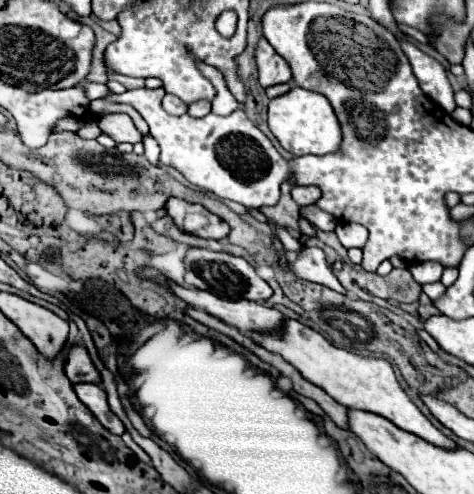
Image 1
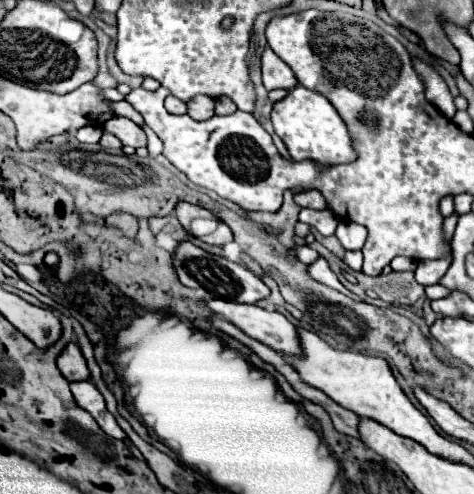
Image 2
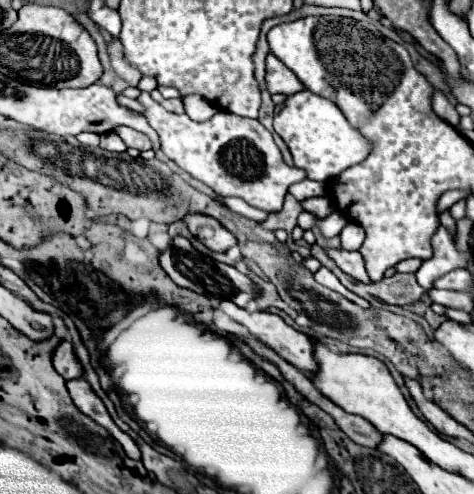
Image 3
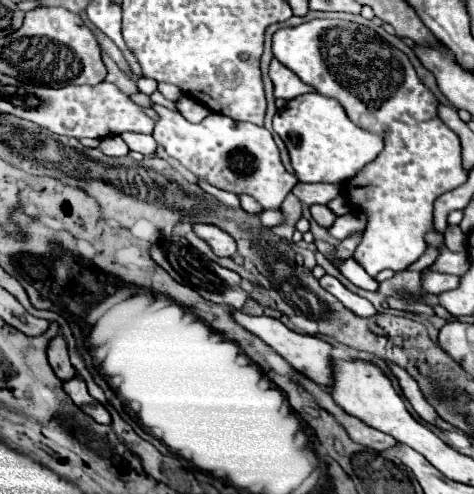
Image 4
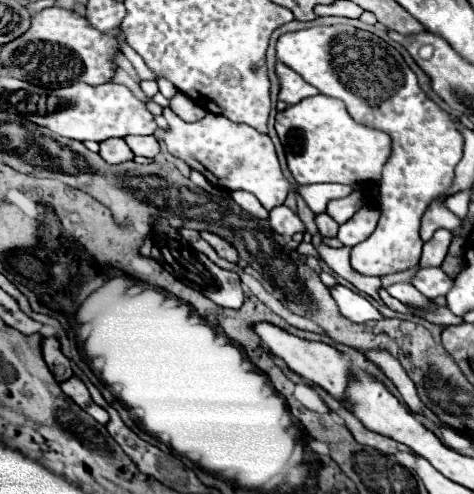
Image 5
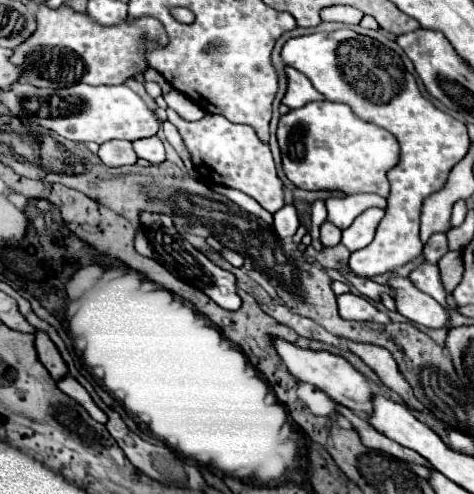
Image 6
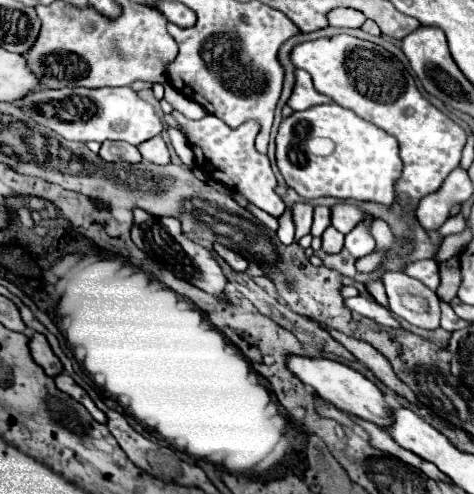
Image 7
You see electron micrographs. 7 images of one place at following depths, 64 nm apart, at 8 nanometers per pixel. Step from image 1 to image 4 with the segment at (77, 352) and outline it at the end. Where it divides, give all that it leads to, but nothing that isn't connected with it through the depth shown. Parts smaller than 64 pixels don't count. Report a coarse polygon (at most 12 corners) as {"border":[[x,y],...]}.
{"border":[[62,336],[48,346],[48,362],[66,382],[76,376]]}

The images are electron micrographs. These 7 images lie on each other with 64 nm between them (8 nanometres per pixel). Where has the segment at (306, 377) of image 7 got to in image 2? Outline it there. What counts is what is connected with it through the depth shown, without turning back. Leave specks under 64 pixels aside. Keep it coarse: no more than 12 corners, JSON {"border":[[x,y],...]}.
{"border":[[204,300],[250,338],[298,354],[296,328],[256,304]]}

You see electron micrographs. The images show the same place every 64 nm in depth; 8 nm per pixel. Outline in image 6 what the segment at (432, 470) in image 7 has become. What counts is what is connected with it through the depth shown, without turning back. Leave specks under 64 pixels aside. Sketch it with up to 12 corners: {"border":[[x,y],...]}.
{"border":[[336,406],[352,422],[364,446],[428,466],[418,452],[412,452],[374,430],[352,410]]}

